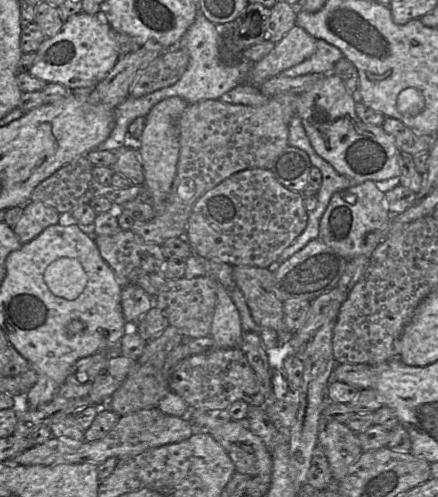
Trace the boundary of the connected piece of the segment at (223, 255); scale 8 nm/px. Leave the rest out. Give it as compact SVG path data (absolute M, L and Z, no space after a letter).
M246 169L237 172L226 180L222 181L219 185L207 191L195 202L188 220L184 238L192 248L193 255L199 255L200 257L207 260L221 261L231 264L232 266L243 265L272 269L274 266L276 266L277 260L279 259L282 252L295 241L295 239L304 231L307 226L308 212L304 208L303 200L304 196L302 193L287 189L274 177L270 169Z

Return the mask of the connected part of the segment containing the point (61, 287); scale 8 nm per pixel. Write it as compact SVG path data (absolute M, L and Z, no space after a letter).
M61 257L46 268L44 281L55 296L74 300L86 287L88 276L79 260Z

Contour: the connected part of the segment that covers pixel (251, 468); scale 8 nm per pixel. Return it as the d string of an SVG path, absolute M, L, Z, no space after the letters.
M226 419L208 433L226 450L236 472L251 477L271 475L273 461L270 451L244 422Z

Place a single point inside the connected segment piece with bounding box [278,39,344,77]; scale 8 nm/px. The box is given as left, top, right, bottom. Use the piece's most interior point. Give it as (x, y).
(323, 60)

